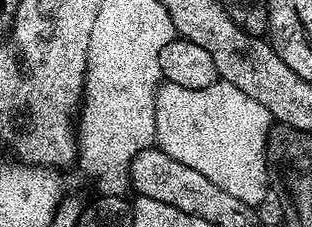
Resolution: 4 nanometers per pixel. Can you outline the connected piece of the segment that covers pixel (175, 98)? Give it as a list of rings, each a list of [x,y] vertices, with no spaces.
[[[221,81],[204,89],[186,89],[163,82],[154,102],[152,125],[156,129],[156,146],[168,157],[192,165],[208,181],[220,185],[232,197],[257,208],[268,195],[266,141],[272,130],[268,109],[240,93],[236,85]]]

